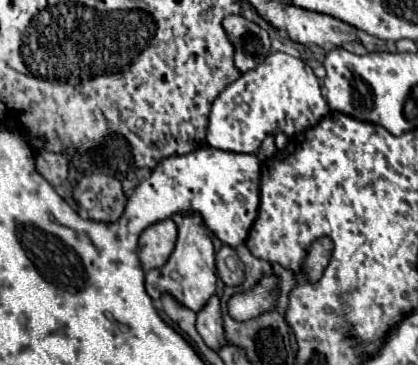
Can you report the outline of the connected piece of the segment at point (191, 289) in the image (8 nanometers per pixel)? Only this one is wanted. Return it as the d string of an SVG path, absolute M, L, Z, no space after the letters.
M199 215L183 217L183 225L179 227L179 239L175 245L175 251L171 253L169 261L159 267L151 269L145 275L145 289L151 295L151 299L161 299L165 293L169 293L179 305L199 313L207 301L215 295L215 251L211 245L211 239L205 235L205 225L199 219Z

